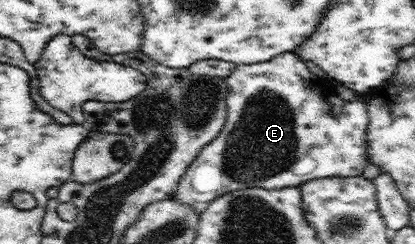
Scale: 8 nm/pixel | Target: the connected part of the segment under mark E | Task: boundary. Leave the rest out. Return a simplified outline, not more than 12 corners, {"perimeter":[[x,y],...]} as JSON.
{"perimeter":[[294,52],[235,65],[171,196],[363,175],[364,98]]}

